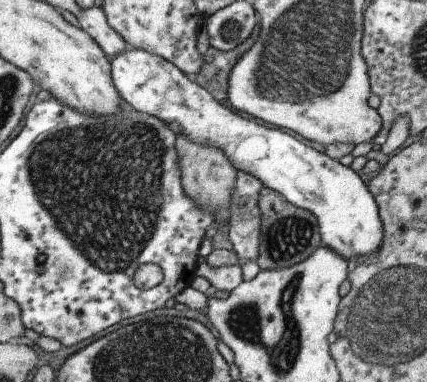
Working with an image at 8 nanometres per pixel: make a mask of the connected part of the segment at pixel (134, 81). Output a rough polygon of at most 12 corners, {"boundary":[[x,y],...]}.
{"boundary":[[109,57],[122,101],[316,218],[344,261],[378,251],[358,174],[218,103],[174,64]]}

